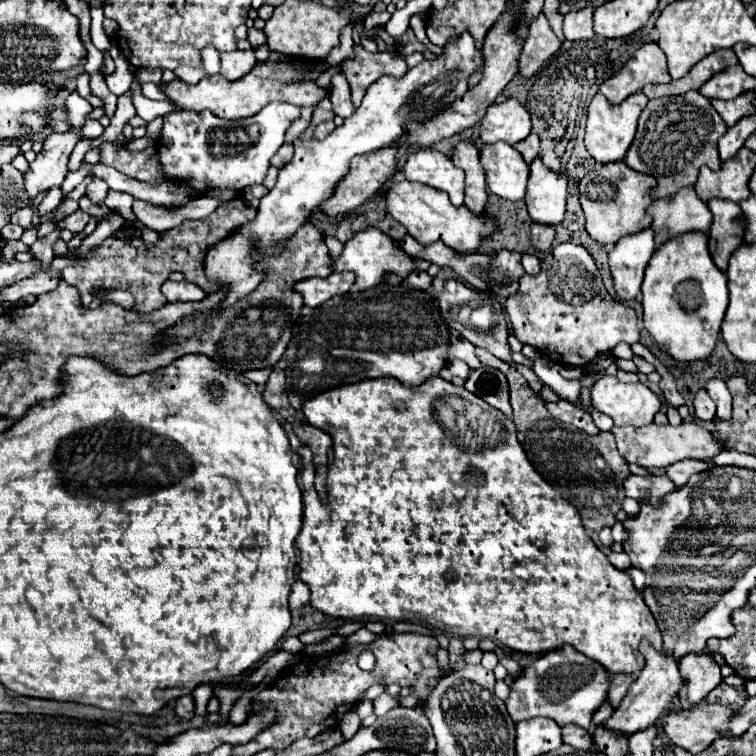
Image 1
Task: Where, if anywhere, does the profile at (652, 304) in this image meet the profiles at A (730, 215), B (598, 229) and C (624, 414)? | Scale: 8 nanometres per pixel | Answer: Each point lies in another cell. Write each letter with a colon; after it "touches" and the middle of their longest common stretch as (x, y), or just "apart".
A: touches (711, 256)
B: apart
C: apart

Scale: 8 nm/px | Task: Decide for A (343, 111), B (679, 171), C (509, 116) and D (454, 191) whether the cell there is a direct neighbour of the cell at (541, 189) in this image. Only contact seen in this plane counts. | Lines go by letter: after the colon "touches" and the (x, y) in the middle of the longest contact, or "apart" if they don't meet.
A: apart
B: apart
C: apart
D: apart

